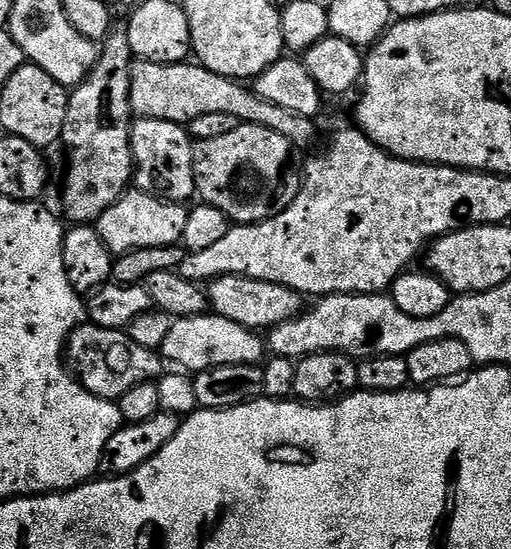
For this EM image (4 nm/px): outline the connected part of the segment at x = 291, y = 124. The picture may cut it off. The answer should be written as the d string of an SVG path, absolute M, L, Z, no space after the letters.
M136 59L131 65L131 111L136 117L144 120L164 120L174 124L190 125L193 118L201 118L201 114L233 114L233 118L245 124L260 124L266 128L277 130L296 149L311 148L319 136L316 121L310 116L293 114L281 106L277 106L258 96L246 83L230 80L228 76L213 74L208 68L198 62L181 64L158 64L152 60Z

